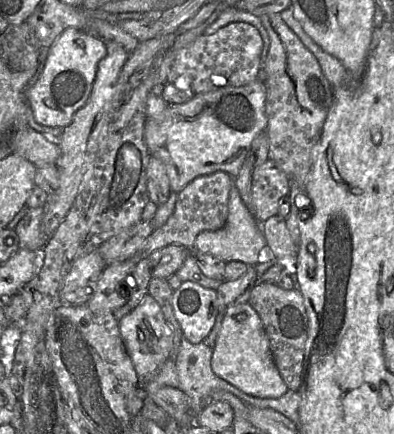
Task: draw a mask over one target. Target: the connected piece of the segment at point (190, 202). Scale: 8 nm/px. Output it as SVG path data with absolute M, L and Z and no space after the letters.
M224 171L195 178L185 186L177 195L175 209L166 223L154 229L136 254L130 259L138 264L142 259L165 246L179 244L189 250L194 249L196 237L203 231L216 231L222 229L228 219L229 195L233 185L232 178Z

